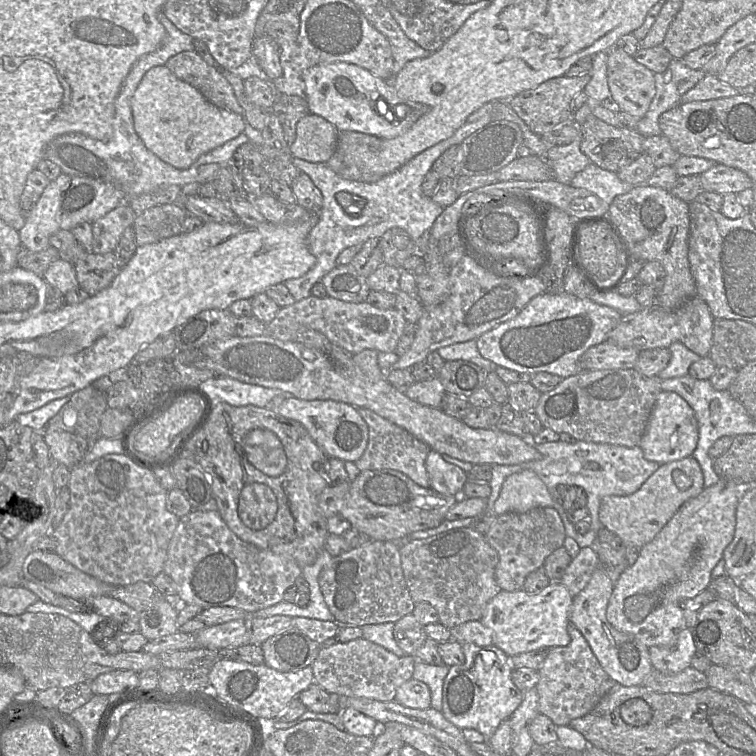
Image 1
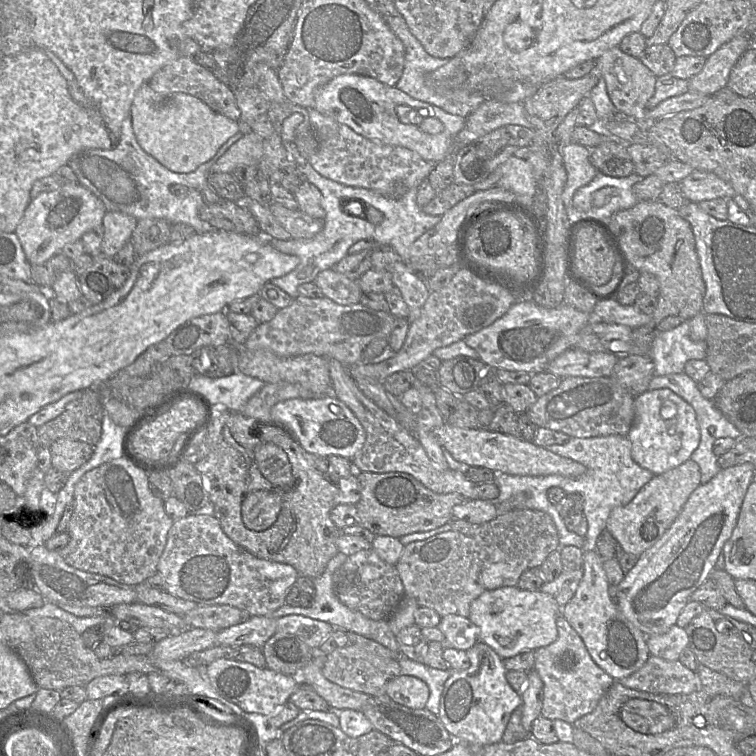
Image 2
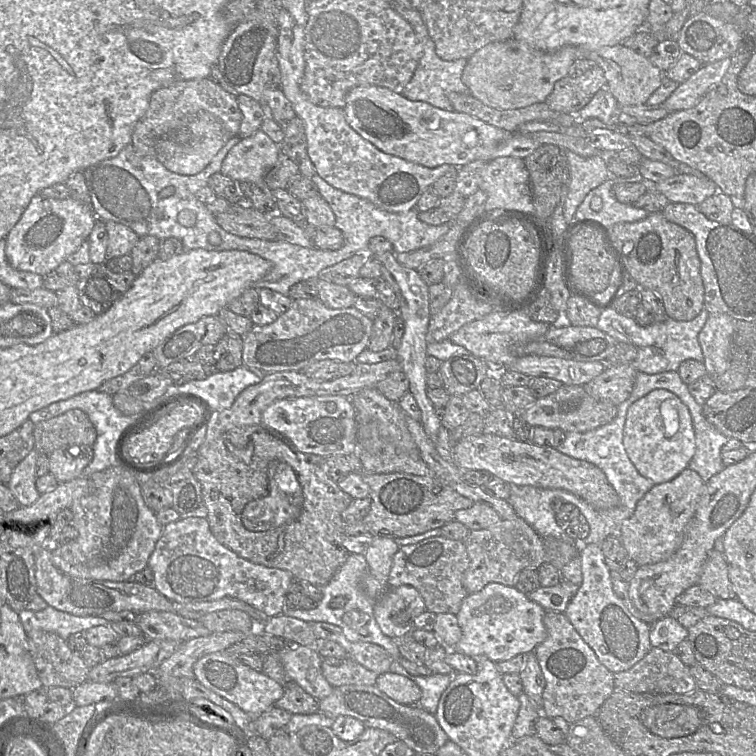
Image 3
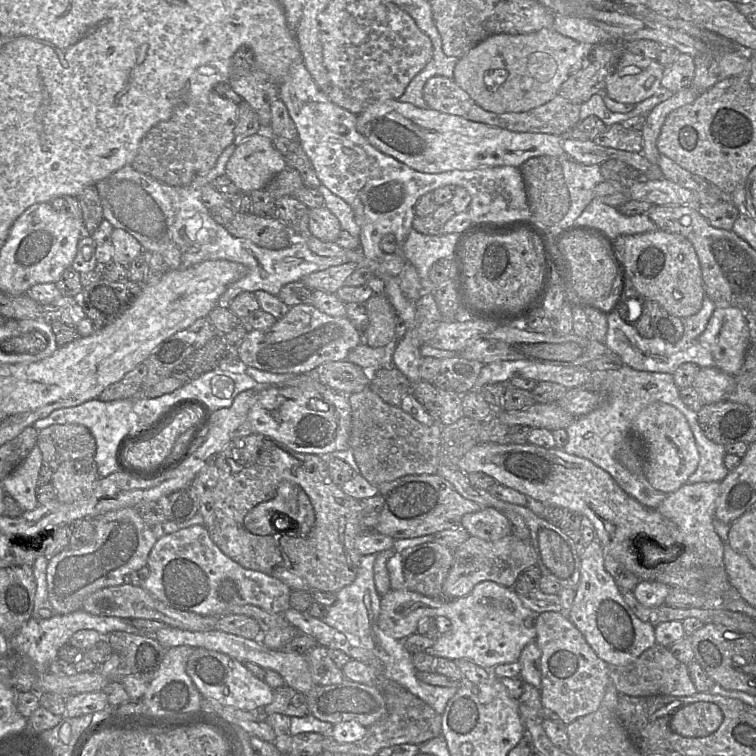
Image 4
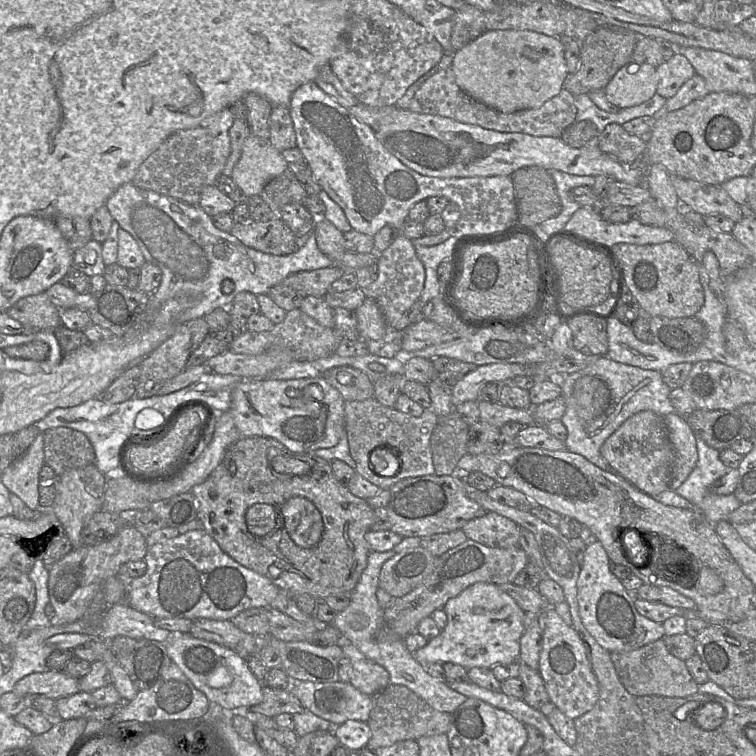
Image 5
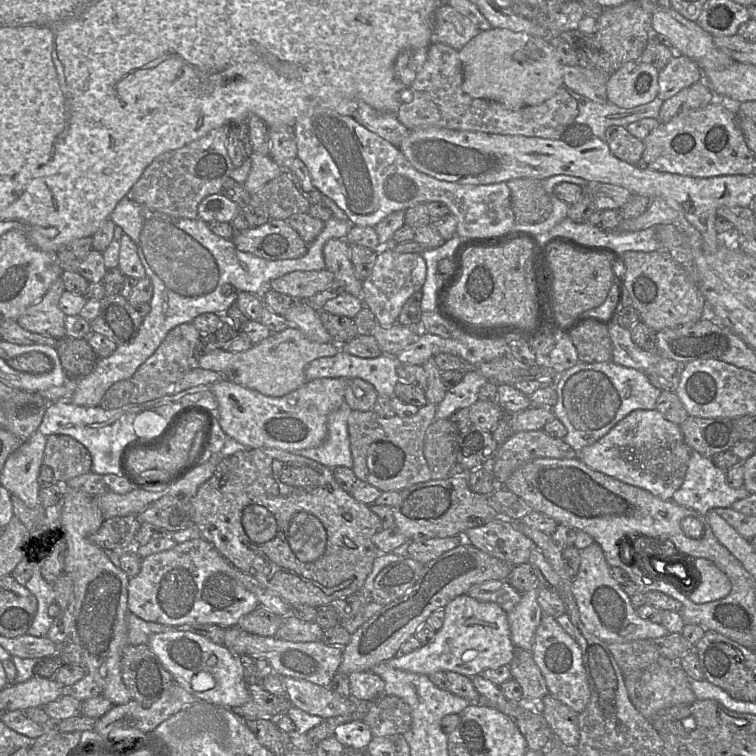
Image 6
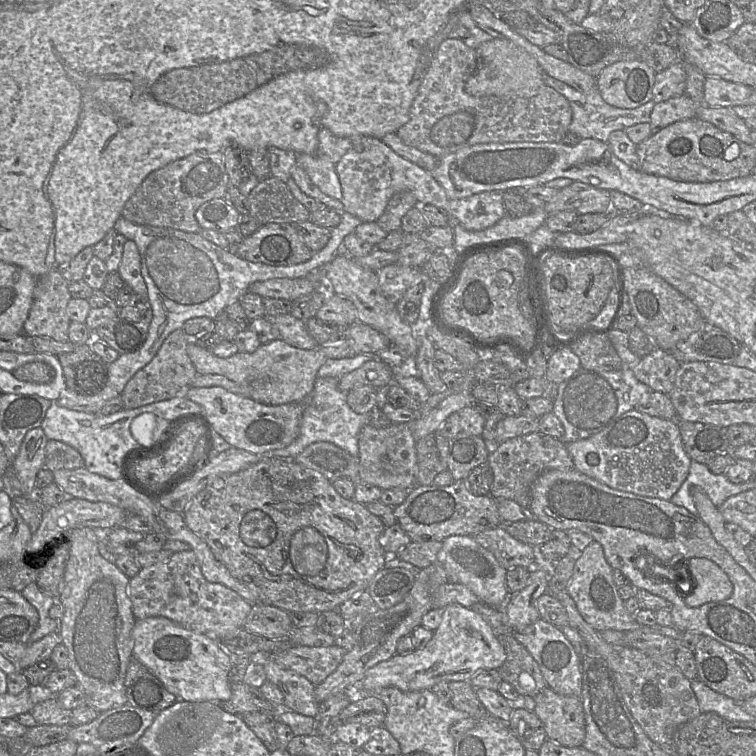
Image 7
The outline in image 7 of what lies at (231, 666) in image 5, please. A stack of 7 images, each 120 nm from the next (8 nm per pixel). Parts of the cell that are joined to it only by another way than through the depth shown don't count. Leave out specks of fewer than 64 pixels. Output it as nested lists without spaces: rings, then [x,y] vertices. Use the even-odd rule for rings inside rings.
[[[161,616],[149,617],[145,619],[136,620],[134,627],[132,629],[133,638],[133,650],[132,656],[137,659],[141,664],[147,667],[164,685],[164,687],[172,694],[174,694],[178,701],[188,701],[188,702],[221,702],[227,701],[231,698],[231,683],[228,678],[228,673],[230,670],[230,658],[229,653],[225,651],[221,646],[220,642],[209,638],[208,636],[187,630],[181,625]]]

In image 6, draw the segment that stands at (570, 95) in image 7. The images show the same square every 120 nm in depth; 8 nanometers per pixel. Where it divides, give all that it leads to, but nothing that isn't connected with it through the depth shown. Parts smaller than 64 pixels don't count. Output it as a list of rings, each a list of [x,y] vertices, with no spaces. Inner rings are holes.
[[[565,86],[563,88],[566,88],[567,92],[577,101],[578,115],[575,118],[575,123],[587,125],[593,136],[599,139],[604,139],[605,132],[610,126],[626,127],[630,123],[644,118],[657,119],[664,102],[656,97],[647,104],[625,109],[609,101],[606,103],[591,101],[570,88]]]

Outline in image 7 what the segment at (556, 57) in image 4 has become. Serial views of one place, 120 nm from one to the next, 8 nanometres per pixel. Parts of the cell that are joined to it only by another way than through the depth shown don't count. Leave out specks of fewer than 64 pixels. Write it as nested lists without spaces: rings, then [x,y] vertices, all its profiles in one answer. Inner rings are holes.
[[[493,37],[481,43],[476,53],[478,68],[465,84],[465,91],[469,95],[529,98],[536,95],[544,85],[544,71],[537,60],[508,39]]]

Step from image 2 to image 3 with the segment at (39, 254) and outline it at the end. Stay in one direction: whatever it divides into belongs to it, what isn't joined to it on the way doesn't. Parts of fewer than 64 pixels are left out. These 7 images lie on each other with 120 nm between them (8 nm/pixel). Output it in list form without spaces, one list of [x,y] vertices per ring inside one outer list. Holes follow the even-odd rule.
[[[37,194],[5,238],[7,259],[15,269],[45,276],[87,241],[95,222],[91,204],[86,205],[71,197],[60,200]]]

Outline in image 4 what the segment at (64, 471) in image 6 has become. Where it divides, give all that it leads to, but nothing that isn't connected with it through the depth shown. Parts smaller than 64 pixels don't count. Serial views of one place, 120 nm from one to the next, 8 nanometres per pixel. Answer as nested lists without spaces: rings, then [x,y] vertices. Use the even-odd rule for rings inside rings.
[[[80,424],[51,425],[38,432],[37,445],[43,458],[53,471],[70,460],[92,458],[96,442],[91,432]]]

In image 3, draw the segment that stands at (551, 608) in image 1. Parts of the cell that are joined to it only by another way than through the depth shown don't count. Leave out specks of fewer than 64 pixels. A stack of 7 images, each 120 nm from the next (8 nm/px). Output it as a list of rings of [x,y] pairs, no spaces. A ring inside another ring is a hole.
[[[489,583],[463,600],[456,614],[462,636],[453,649],[471,657],[485,656],[494,663],[532,653],[548,635],[543,623],[545,613],[541,605],[514,586]]]

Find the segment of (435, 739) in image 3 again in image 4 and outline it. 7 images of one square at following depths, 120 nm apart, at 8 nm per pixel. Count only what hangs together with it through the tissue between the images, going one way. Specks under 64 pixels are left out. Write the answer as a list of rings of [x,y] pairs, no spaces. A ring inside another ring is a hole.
[[[349,679],[334,685],[315,685],[306,693],[306,701],[310,714],[333,725],[354,720],[362,726],[368,727],[383,718],[387,711],[379,685],[366,685]]]

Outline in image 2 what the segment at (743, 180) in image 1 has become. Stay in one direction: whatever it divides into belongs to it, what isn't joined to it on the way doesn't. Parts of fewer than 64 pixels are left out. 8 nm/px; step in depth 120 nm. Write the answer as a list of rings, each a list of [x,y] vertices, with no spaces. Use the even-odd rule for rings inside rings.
[[[694,170],[679,182],[681,192],[688,202],[699,203],[716,198],[733,198],[733,187],[714,173]]]

